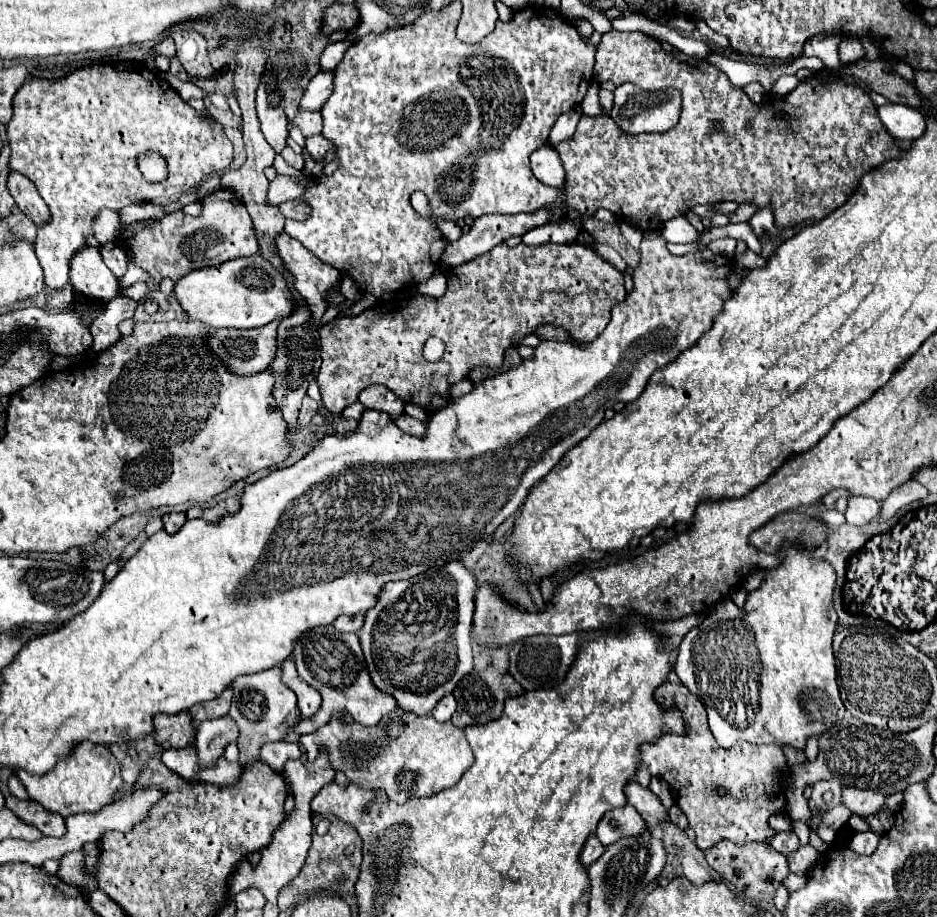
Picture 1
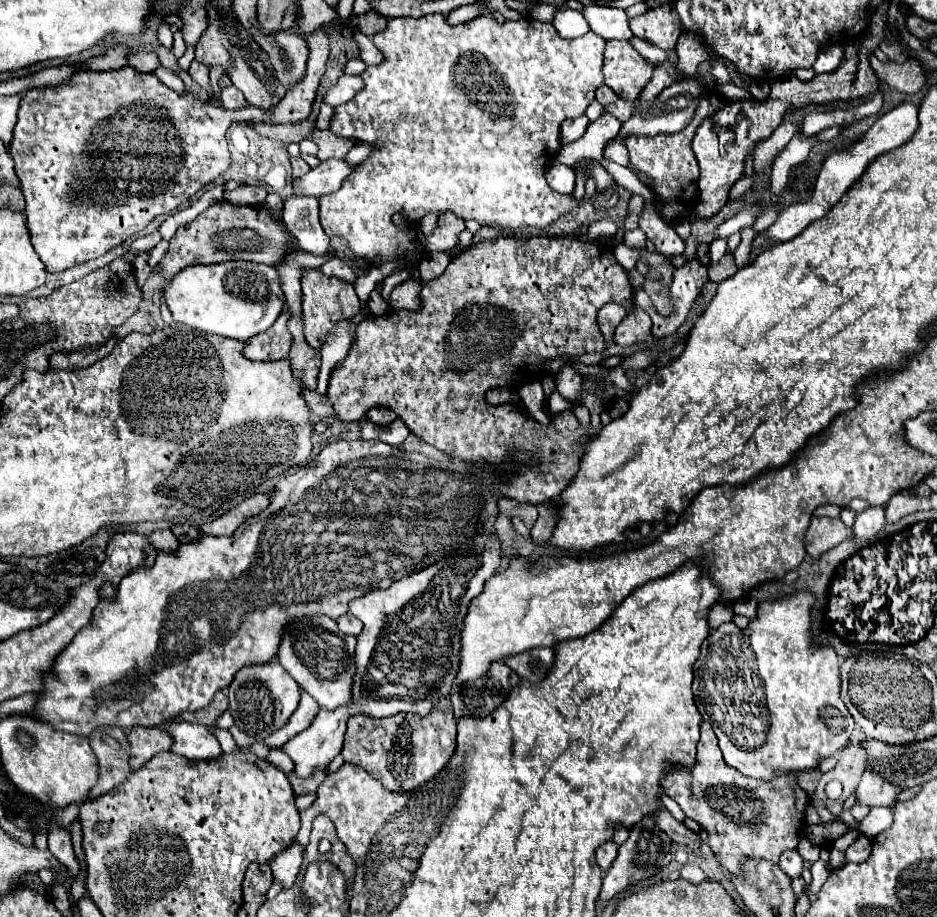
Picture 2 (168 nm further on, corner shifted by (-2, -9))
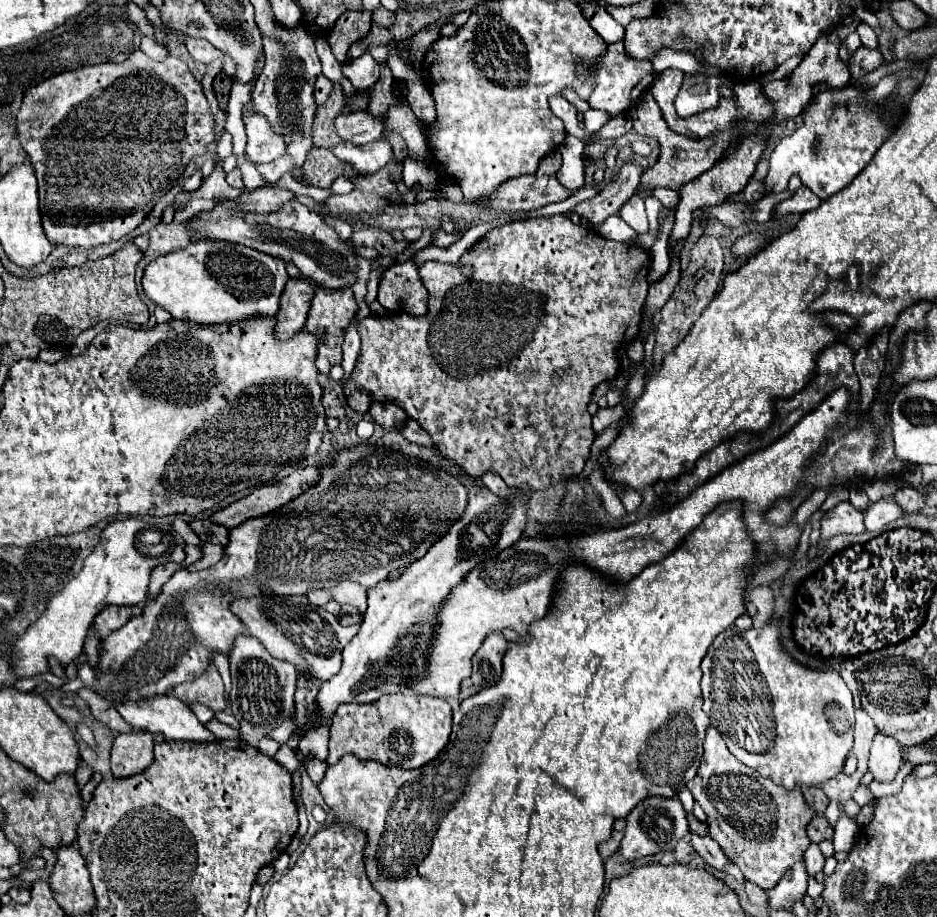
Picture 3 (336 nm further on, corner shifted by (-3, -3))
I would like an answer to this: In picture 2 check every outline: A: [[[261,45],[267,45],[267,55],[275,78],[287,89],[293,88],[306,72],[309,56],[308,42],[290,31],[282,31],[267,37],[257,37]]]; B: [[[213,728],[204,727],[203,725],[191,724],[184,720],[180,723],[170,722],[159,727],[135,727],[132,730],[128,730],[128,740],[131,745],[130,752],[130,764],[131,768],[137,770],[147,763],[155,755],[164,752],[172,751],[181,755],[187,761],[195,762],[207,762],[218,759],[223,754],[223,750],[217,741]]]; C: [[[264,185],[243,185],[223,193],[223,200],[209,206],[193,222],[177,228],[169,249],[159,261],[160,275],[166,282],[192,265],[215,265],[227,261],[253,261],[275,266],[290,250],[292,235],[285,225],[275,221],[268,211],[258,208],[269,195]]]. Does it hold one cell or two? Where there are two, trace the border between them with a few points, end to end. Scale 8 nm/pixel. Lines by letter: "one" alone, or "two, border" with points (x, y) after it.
A: one
B: two, border (161, 727), (171, 735), (173, 741), (170, 749)
C: two, border (223, 200), (247, 206), (257, 206)

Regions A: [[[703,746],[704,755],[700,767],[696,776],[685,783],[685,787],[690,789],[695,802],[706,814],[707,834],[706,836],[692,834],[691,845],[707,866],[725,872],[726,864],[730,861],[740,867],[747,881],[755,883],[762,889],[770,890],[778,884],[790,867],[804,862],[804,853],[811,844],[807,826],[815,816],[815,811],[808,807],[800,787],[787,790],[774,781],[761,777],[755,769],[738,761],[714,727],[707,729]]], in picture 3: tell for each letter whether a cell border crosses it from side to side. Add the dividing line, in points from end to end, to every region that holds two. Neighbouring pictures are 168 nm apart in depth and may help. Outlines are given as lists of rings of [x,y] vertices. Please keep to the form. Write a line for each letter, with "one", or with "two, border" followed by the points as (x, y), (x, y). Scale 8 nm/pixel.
A: two, border (707, 834), (720, 847), (729, 860)

